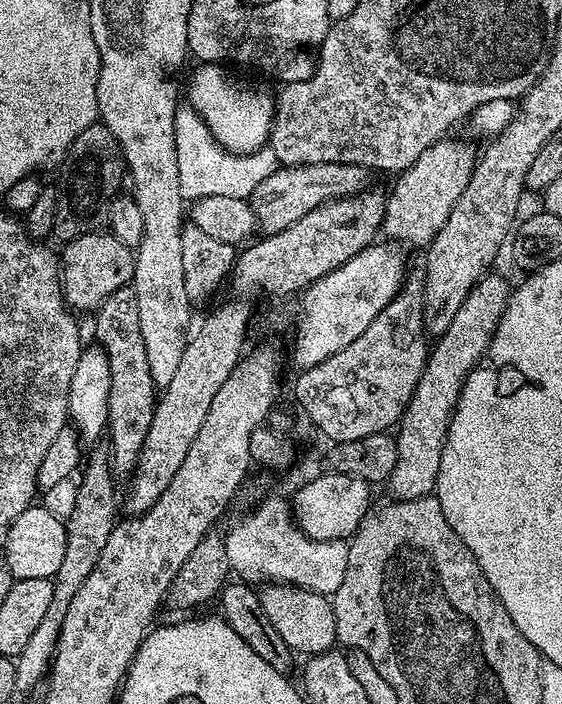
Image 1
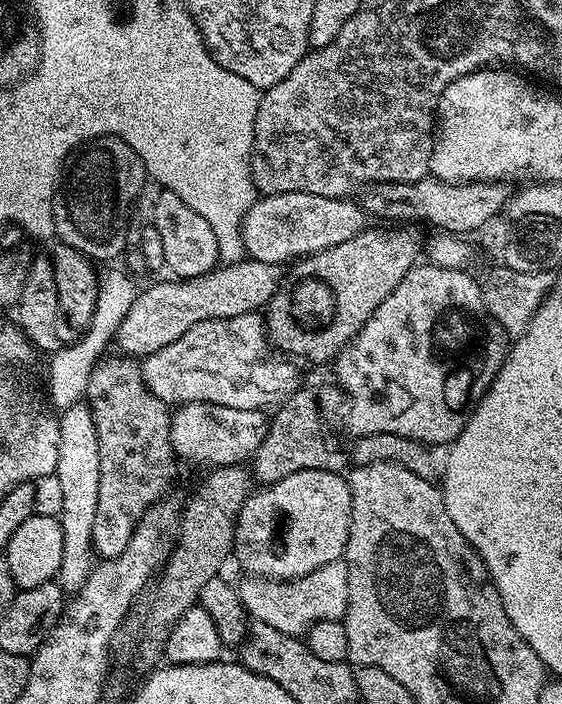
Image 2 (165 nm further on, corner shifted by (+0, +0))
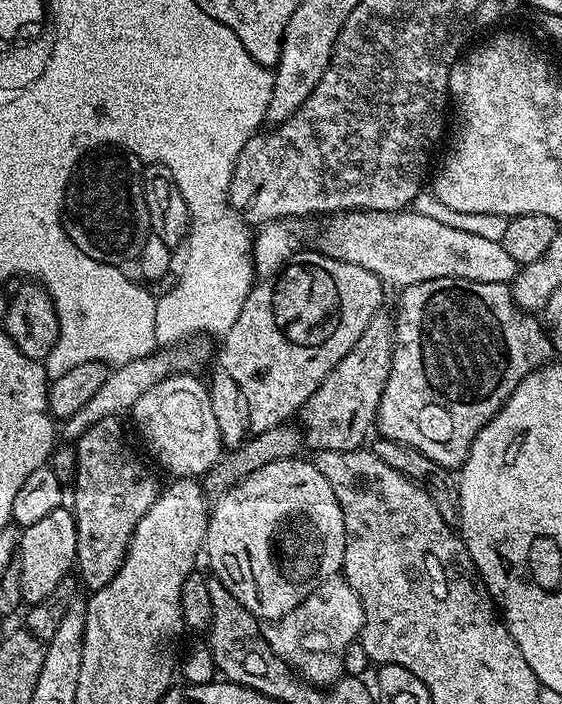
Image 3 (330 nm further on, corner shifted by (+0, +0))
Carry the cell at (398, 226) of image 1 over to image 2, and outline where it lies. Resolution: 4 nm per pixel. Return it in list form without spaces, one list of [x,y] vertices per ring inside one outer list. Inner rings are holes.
[[[365,227],[364,231],[359,232],[354,238],[338,242],[338,246],[330,246],[321,252],[297,259],[287,269],[279,288],[268,299],[266,305],[266,331],[271,347],[277,353],[295,358],[297,361],[309,360],[312,364],[324,364],[327,360],[328,363],[335,361],[336,355],[354,339],[358,330],[366,326],[370,314],[374,314],[374,310],[378,310],[378,306],[386,302],[390,290],[394,290],[394,286],[398,286],[398,282],[406,278],[408,271],[416,267],[416,255],[419,252],[421,255],[422,240],[420,244],[419,238],[408,229],[411,227],[376,227],[380,228]]]

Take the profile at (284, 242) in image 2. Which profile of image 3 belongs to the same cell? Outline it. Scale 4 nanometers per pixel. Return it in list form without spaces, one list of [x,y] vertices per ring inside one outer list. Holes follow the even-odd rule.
[[[411,210],[403,212],[338,212],[324,228],[320,236],[319,251],[325,256],[358,265],[370,270],[385,286],[399,290],[418,282],[433,281],[434,278],[464,278],[466,281],[511,283],[520,265],[514,262],[500,242],[488,241],[478,234],[455,230],[437,219],[429,218]]]

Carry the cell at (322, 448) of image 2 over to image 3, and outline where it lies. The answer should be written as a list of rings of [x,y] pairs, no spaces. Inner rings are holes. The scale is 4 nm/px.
[[[387,310],[376,312],[374,318],[370,318],[370,326],[366,326],[366,330],[362,330],[362,338],[358,338],[354,350],[350,350],[350,354],[346,354],[346,358],[342,358],[338,362],[338,366],[334,366],[334,370],[330,370],[330,374],[326,374],[326,378],[322,378],[322,386],[318,386],[318,390],[314,390],[312,397],[302,405],[298,413],[298,424],[302,429],[303,443],[307,447],[309,444],[313,453],[322,450],[355,452],[363,445],[360,443],[367,438],[368,431],[373,431],[382,390],[386,386],[386,378],[390,374],[395,334],[396,322],[393,313],[387,312]]]

